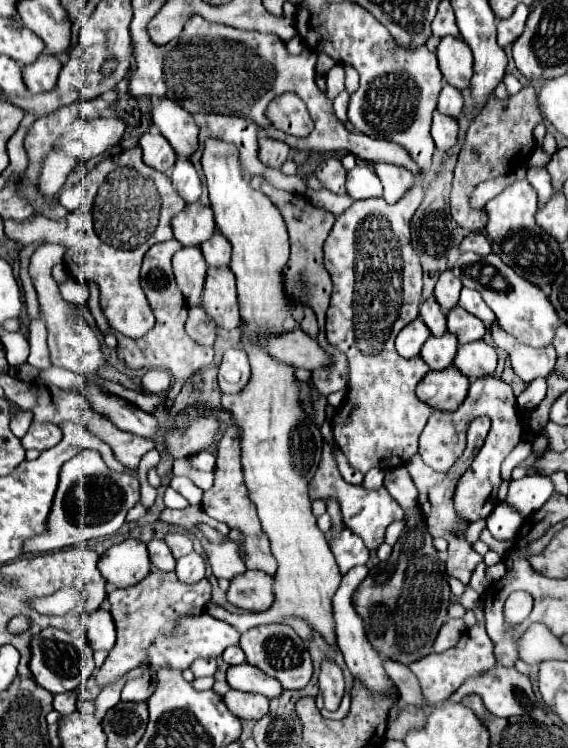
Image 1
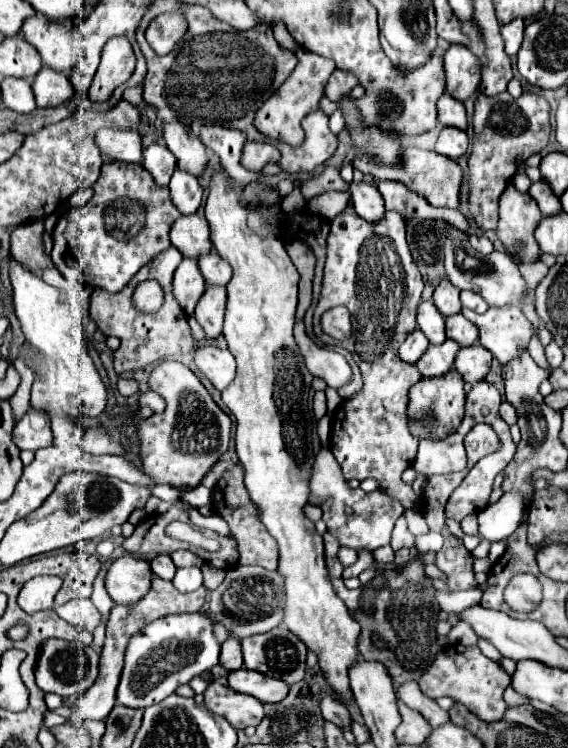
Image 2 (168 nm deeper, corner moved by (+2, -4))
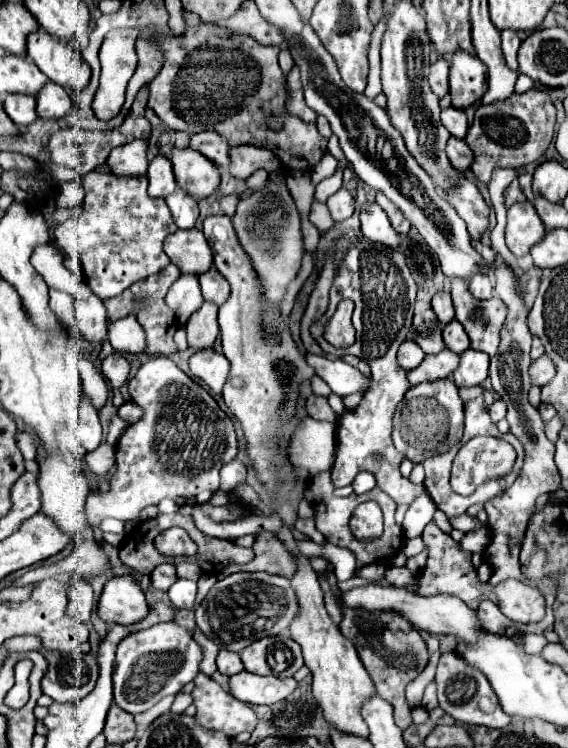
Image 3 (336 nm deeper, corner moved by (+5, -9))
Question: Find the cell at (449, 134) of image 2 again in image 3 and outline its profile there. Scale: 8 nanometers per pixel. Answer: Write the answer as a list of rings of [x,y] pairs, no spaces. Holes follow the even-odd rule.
[[[450,137],[450,141],[448,141],[448,159],[450,159],[452,167],[456,167],[460,171],[466,171],[466,169],[470,169],[472,161],[474,161],[474,153],[462,139]]]

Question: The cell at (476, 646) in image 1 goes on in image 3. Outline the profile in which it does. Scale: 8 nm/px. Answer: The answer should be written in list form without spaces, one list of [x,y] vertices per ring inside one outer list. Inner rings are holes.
[[[444,653],[440,657],[438,669],[436,669],[436,685],[438,685],[438,703],[444,709],[446,715],[452,719],[466,723],[466,725],[484,725],[484,727],[506,727],[510,723],[510,715],[506,715],[496,701],[496,695],[488,683],[488,679],[476,671],[474,667],[468,667],[456,653]]]

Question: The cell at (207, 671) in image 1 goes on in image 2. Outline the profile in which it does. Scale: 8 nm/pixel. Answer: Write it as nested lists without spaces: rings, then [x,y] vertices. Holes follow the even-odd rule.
[[[203,672],[203,674],[199,674],[199,676],[195,676],[191,682],[189,682],[189,686],[195,690],[195,694],[203,694],[205,692],[205,688],[211,684],[211,672]]]

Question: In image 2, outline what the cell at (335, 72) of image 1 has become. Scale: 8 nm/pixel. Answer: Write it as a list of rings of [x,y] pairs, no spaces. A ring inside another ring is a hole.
[[[335,70],[325,86],[325,96],[333,102],[339,102],[339,98],[347,96],[353,86],[357,86],[357,78],[353,74],[347,74],[345,70]]]

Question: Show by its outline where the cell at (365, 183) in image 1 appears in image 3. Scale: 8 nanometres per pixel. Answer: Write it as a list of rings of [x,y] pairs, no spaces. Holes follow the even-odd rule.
[[[364,203],[362,213],[360,213],[360,221],[362,221],[362,233],[366,239],[370,239],[372,243],[380,243],[384,247],[390,247],[390,249],[398,247],[400,237],[392,229],[388,217],[384,215],[384,211],[378,203]]]

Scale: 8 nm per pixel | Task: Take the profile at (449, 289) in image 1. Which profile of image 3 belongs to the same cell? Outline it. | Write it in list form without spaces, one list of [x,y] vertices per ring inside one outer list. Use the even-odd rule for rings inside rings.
[[[440,291],[432,297],[432,309],[434,309],[438,321],[444,323],[444,325],[454,319],[454,305],[452,305],[448,291]]]

